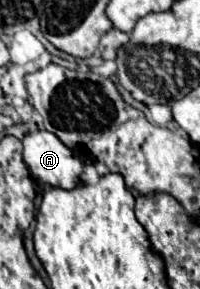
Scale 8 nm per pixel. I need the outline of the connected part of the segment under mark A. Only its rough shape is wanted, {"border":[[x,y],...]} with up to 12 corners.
{"border":[[51,132],[23,138],[41,184],[71,190],[83,162]]}

